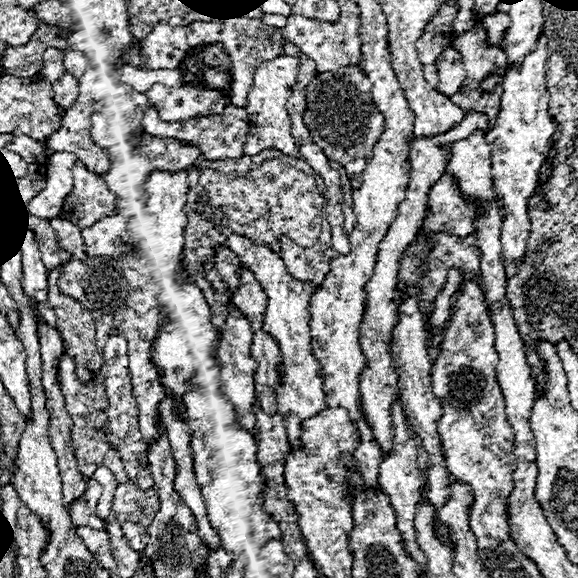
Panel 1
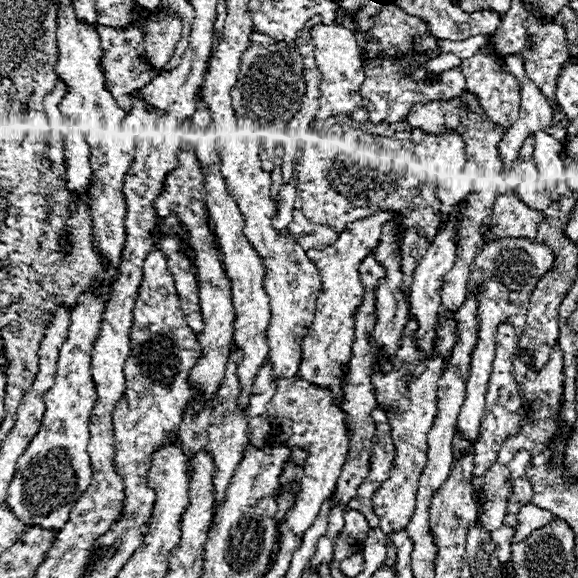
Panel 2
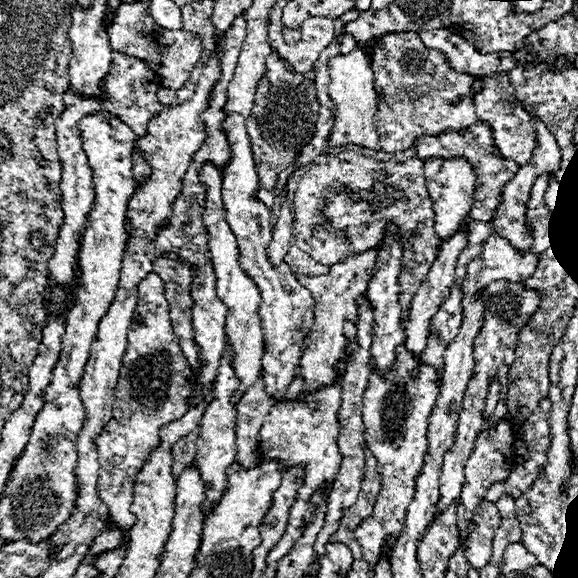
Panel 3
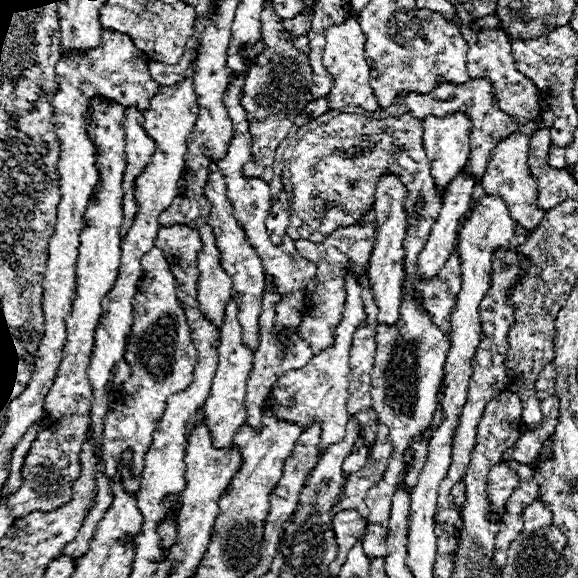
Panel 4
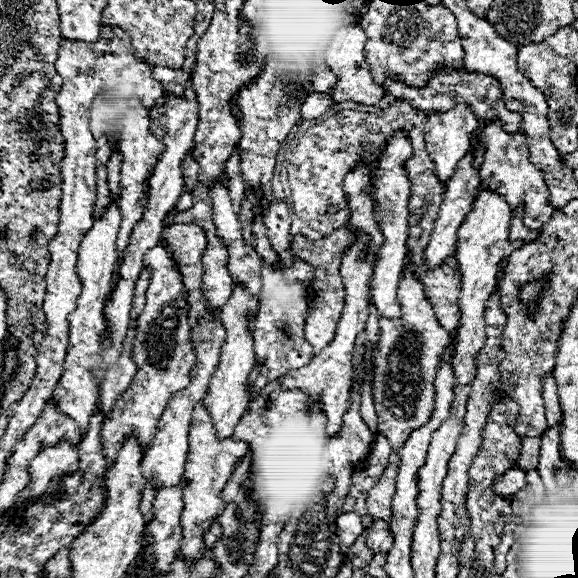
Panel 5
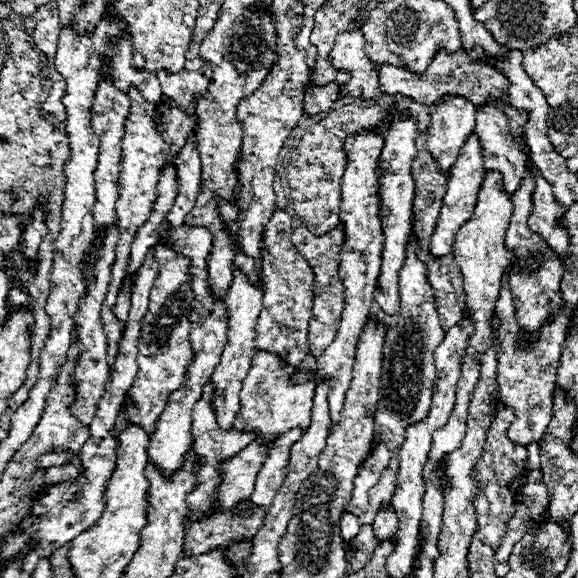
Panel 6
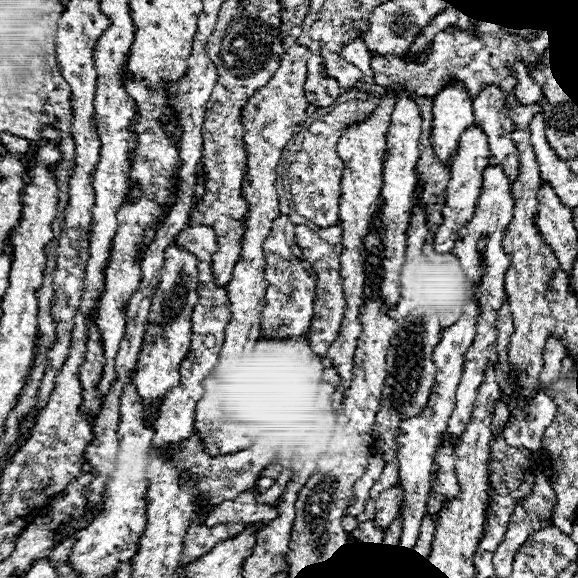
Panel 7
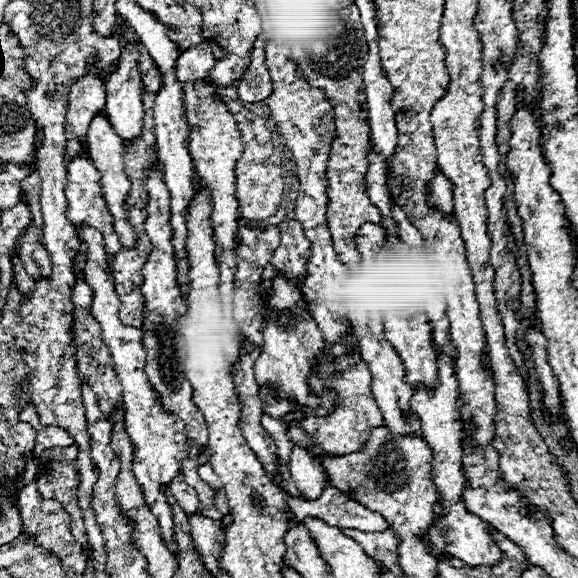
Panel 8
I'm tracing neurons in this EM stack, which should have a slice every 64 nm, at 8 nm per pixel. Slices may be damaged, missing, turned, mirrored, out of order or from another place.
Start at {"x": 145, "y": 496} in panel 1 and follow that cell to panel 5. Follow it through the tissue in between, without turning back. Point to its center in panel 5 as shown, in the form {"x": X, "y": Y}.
{"x": 511, "y": 482}

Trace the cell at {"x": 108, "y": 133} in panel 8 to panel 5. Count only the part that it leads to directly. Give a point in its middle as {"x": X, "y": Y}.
{"x": 460, "y": 193}

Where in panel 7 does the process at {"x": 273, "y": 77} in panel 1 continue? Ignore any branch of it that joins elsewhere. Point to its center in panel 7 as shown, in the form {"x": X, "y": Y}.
{"x": 357, "y": 52}

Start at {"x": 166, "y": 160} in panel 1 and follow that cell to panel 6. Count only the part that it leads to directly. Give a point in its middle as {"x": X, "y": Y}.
{"x": 449, "y": 75}

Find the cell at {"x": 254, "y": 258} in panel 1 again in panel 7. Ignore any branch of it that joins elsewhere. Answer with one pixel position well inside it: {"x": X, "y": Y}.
{"x": 323, "y": 248}

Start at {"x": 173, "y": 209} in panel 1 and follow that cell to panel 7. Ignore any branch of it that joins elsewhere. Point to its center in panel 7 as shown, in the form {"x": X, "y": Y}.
{"x": 453, "y": 111}

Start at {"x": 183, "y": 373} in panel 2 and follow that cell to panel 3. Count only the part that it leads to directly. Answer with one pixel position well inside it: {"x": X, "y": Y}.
{"x": 154, "y": 386}

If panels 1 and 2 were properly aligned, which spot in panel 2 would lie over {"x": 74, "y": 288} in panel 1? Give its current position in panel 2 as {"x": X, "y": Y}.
{"x": 546, "y": 267}

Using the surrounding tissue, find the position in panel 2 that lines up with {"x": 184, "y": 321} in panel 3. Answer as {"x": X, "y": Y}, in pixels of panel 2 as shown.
{"x": 192, "y": 295}

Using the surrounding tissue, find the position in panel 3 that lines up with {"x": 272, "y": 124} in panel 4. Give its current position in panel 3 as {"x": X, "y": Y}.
{"x": 277, "y": 154}

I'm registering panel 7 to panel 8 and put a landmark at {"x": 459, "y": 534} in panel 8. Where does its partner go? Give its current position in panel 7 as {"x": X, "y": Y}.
{"x": 118, "y": 534}

